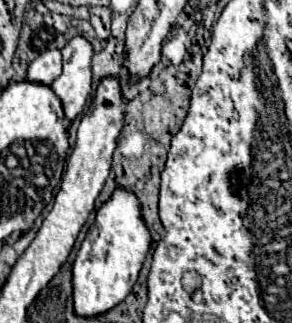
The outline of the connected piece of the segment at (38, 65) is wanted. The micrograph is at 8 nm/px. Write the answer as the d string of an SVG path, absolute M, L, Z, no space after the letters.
M47 50L47 54L39 54L27 68L27 82L39 82L51 86L51 82L61 74L61 52Z

